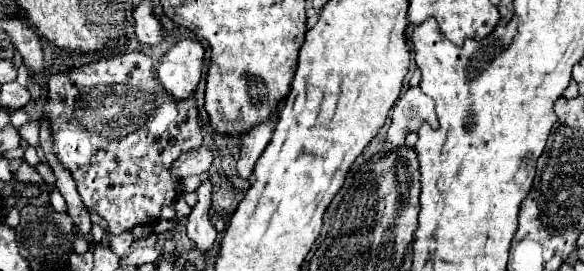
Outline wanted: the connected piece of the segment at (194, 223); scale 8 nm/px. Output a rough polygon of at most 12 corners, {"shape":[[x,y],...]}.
{"shape":[[212,180],[196,188],[198,202],[186,232],[204,252],[214,244],[216,228],[208,220]]}

